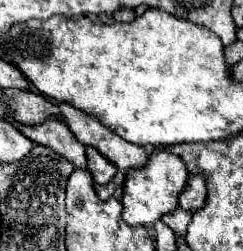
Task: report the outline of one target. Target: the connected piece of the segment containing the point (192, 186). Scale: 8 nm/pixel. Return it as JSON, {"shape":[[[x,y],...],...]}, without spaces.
{"shape":[[[201,174],[189,176],[187,186],[179,194],[179,206],[185,208],[185,210],[189,210],[189,212],[195,212],[195,210],[199,210],[199,206],[203,206],[205,194],[207,194],[207,182],[205,182],[205,178]]]}

